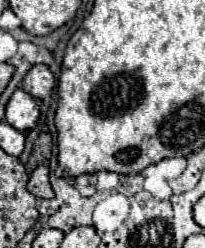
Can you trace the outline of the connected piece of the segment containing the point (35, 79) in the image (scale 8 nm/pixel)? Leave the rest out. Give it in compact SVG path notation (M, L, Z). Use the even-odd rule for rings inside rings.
M34 65L28 75L24 77L22 81L22 89L28 91L32 97L48 97L52 95L52 89L54 89L54 75L50 73L50 69L46 65Z

